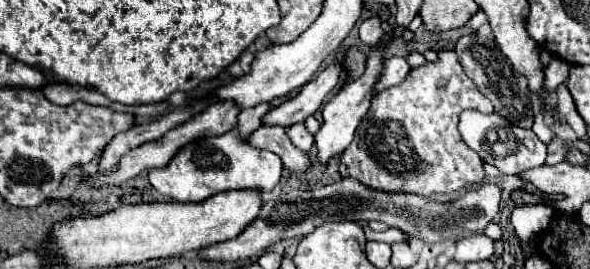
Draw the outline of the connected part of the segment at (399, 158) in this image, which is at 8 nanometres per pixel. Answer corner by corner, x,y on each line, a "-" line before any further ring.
439,51
439,59
435,63
425,63
423,67
411,69
407,79
401,85
383,89
371,101
369,113
357,127
353,143
341,153
341,175
359,179
361,183
383,189
383,191
409,191
419,193
423,197
431,197
437,193
451,193
465,189
469,185
479,185
485,177
481,157
459,137
459,113
465,109
477,109
483,113
491,113
493,105
473,87
473,81
463,73
455,51

